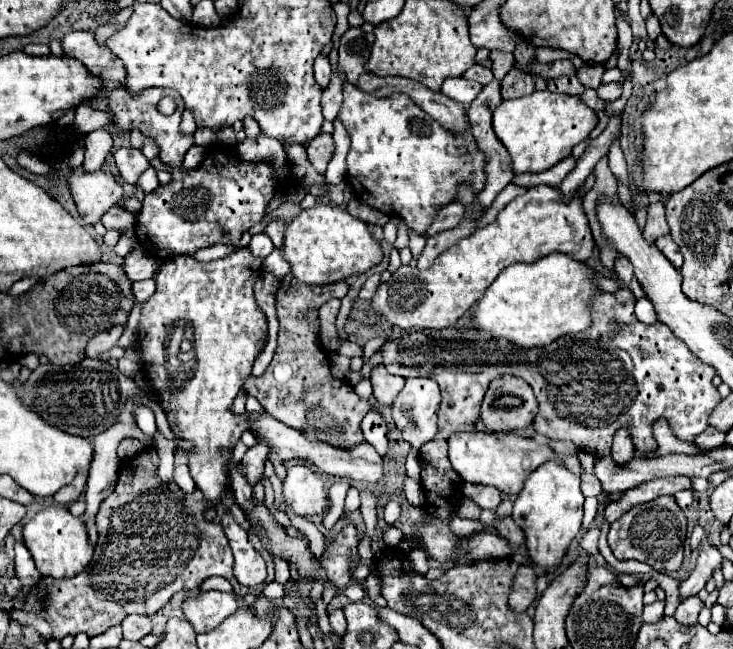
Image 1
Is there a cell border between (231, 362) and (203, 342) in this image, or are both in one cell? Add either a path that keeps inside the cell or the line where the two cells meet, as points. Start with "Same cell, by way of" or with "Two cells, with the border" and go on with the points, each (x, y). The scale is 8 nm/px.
Same cell, by way of (224, 365)

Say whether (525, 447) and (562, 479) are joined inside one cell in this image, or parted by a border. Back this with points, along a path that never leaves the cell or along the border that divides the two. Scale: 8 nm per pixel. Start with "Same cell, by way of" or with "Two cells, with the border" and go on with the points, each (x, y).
Two cells, with the border (514, 498), (524, 488), (530, 473), (553, 460), (561, 461), (565, 468), (568, 468), (573, 474), (580, 477)

